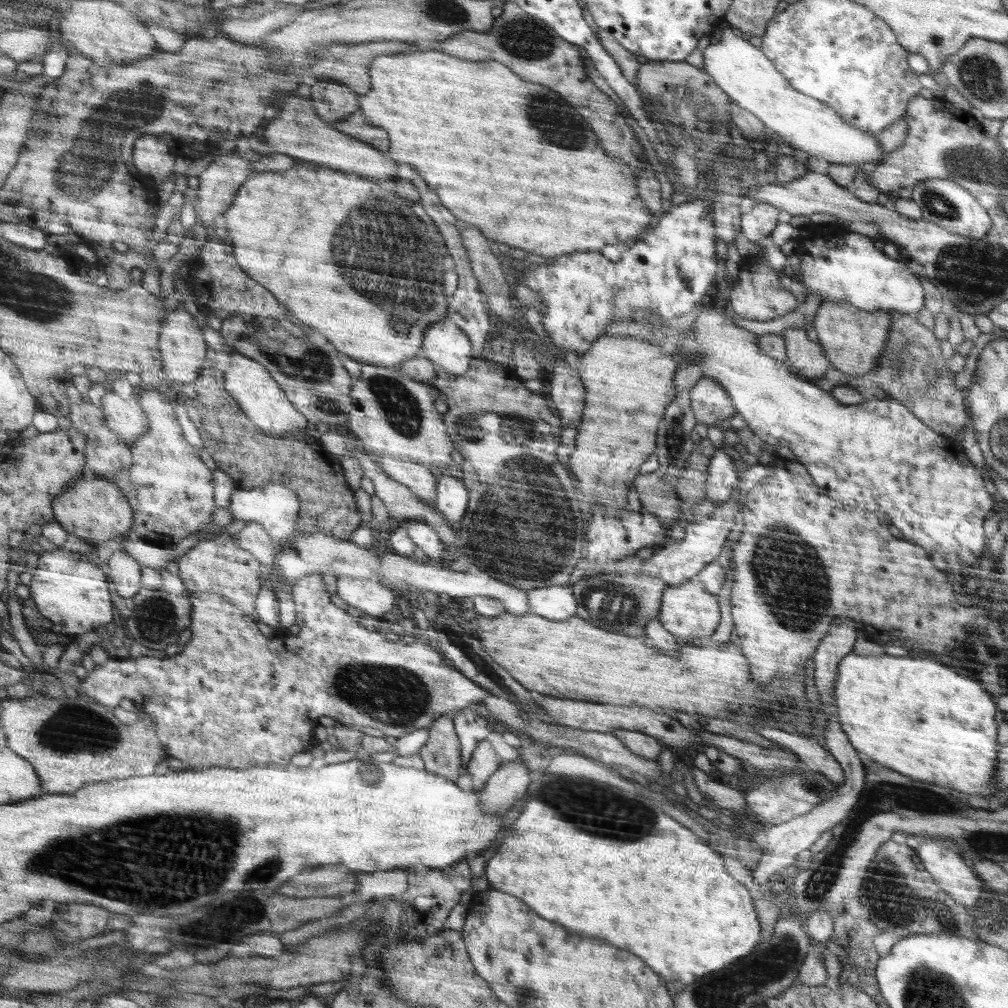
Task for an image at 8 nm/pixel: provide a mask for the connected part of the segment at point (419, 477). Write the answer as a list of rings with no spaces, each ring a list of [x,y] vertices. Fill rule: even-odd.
[[[374,456],[380,468],[392,479],[406,485],[418,498],[434,507],[437,479],[429,466],[390,456]]]

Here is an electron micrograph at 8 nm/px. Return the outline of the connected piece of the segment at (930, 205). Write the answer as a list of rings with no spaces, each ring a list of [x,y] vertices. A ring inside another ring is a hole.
[[[931,179],[911,188],[912,200],[918,204],[922,219],[935,222],[950,232],[975,239],[984,238],[992,226],[986,210],[976,202],[976,198],[961,185],[945,179]]]

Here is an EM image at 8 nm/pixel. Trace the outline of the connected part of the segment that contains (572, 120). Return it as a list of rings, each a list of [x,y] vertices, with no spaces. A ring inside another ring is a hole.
[[[413,51],[410,53],[399,53],[394,55],[383,55],[374,60],[373,65],[369,68],[369,74],[372,78],[372,87],[366,94],[360,96],[360,110],[374,126],[386,129],[390,132],[392,146],[389,148],[389,156],[398,162],[414,166],[426,182],[436,188],[436,194],[440,196],[442,204],[490,204],[486,206],[486,214],[476,214],[478,222],[476,224],[486,238],[518,246],[522,251],[534,252],[542,257],[557,257],[560,255],[572,255],[572,252],[592,252],[592,250],[602,250],[608,244],[620,244],[620,242],[630,243],[632,240],[641,236],[650,224],[654,223],[653,211],[646,207],[645,200],[640,196],[640,190],[637,189],[637,180],[629,164],[622,159],[611,157],[602,147],[600,140],[593,128],[581,114],[572,114],[572,106],[562,100],[562,146],[560,146],[560,93],[540,84],[532,84],[516,76],[513,70],[502,66],[500,61],[470,61],[458,60],[454,56],[448,56],[448,53],[439,51]],[[502,174],[516,174],[518,184],[518,196],[504,198],[502,196]],[[492,204],[522,204],[522,210],[526,212],[534,208],[534,214],[504,214],[492,210]]]

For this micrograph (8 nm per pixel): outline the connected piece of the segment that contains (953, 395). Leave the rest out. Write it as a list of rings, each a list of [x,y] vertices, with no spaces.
[[[898,311],[888,312],[894,316],[894,332],[889,332],[889,342],[887,342],[886,356],[878,365],[878,370],[872,374],[872,379],[877,380],[880,387],[889,394],[898,394],[896,398],[909,408],[930,428],[948,436],[957,437],[962,426],[968,423],[968,406],[965,400],[965,389],[954,385],[954,376],[963,371],[966,364],[966,357],[959,353],[954,353],[951,343],[948,340],[938,340],[934,328],[929,330],[921,321],[916,319],[915,314],[904,314]]]

